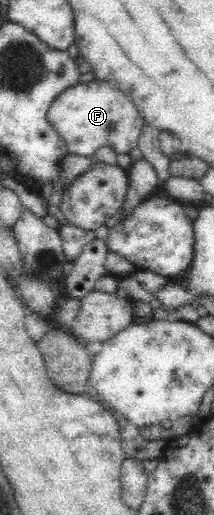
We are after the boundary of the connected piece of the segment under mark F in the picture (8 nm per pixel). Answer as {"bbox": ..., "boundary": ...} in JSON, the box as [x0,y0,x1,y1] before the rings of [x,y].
{"bbox":[47,79,145,156],"boundary":[[[96,79],[87,83],[78,83],[62,91],[52,102],[47,118],[64,140],[69,153],[83,156],[94,156],[94,153],[104,146],[109,146],[117,155],[128,154],[137,147],[145,124],[145,119],[137,110],[132,97],[120,91],[120,88],[112,86],[109,81]]]}

